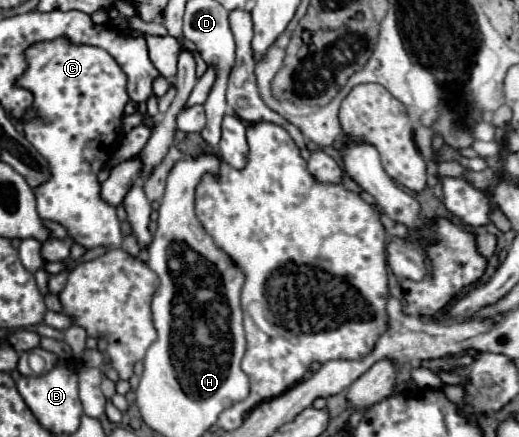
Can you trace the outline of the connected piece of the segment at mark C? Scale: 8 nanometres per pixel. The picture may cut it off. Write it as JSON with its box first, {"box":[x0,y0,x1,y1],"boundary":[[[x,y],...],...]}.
{"box":[18,39,128,249],"boundary":[[[66,39],[32,45],[26,51],[28,69],[18,85],[32,91],[34,105],[24,117],[26,139],[46,157],[52,179],[36,189],[42,221],[60,223],[74,243],[90,249],[96,245],[120,247],[122,231],[116,209],[98,197],[98,171],[122,139],[122,115],[128,103],[126,75],[120,65],[104,57],[98,47],[70,45]]]}

